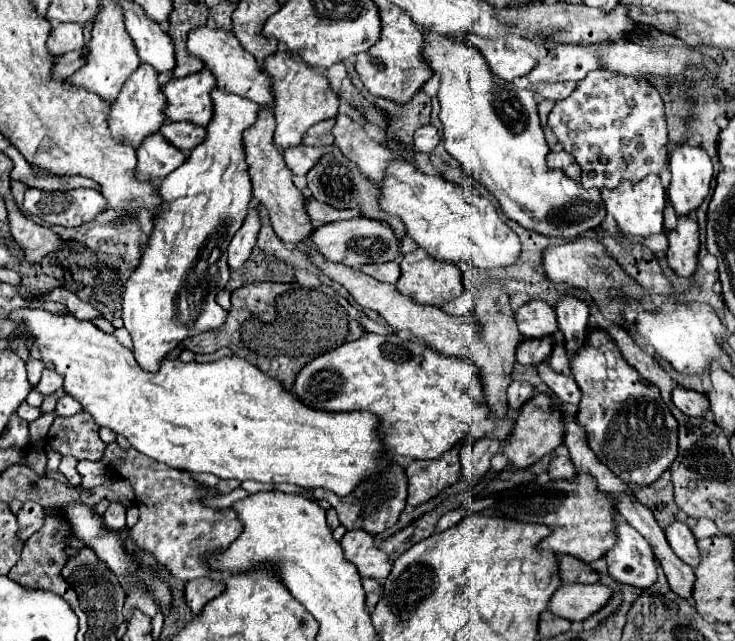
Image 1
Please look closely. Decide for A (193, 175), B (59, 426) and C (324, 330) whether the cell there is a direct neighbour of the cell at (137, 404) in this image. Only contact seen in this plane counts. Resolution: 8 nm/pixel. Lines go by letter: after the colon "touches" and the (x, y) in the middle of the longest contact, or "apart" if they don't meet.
A: touches (143, 367)
B: touches (92, 418)
C: touches (263, 372)

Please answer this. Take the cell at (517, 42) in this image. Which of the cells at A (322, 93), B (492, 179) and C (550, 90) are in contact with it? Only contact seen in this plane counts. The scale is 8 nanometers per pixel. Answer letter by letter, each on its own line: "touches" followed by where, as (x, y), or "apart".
A: apart
B: touches (486, 62)
C: apart

